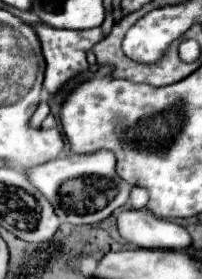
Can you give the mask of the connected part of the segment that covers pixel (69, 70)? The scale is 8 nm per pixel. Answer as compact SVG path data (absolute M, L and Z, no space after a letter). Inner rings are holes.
M32 24L40 46L42 46L42 54L46 60L46 76L44 76L44 86L48 90L50 96L56 96L58 90L62 90L72 78L76 78L78 74L88 70L88 62L86 62L86 50L90 50L94 44L98 44L104 38L102 28L92 28L92 30L60 30L60 28L52 28L48 24Z

